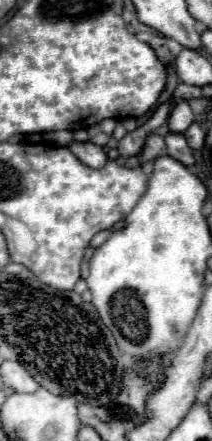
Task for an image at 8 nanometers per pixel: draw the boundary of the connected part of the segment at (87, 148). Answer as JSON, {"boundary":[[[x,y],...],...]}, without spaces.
{"boundary":[[[71,142],[67,144],[67,148],[89,168],[103,168],[103,164],[107,162],[107,154],[103,152],[101,146],[93,144],[93,142]]]}

